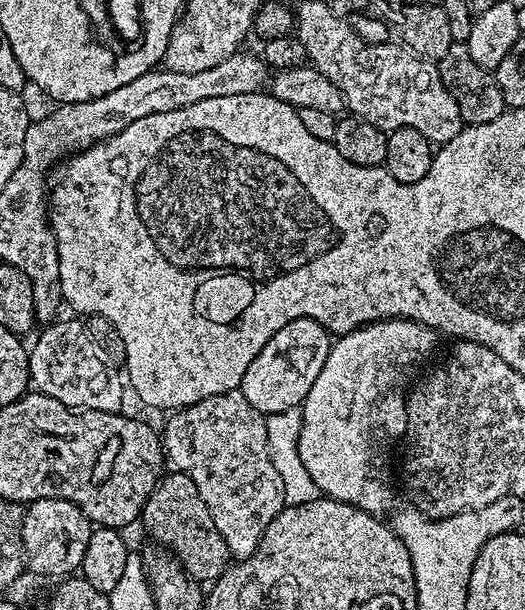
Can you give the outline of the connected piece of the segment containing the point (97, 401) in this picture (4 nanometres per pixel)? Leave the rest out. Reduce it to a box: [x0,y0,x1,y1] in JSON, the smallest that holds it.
[29,320,127,412]

